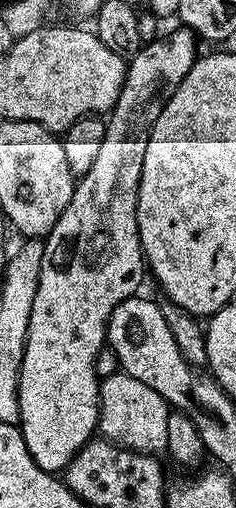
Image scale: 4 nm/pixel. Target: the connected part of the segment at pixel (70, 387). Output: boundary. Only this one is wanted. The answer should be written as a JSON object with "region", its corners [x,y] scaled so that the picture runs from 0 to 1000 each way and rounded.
{"region":[[[797,57],[763,59],[733,61],[720,69],[686,67],[678,73],[610,87],[597,102],[568,116],[542,118],[530,134],[521,175],[504,183],[492,207],[483,207],[475,219],[458,220],[445,234],[436,287],[419,291],[419,301],[403,319],[386,323],[386,333],[369,333],[369,341],[339,346],[335,358],[314,366],[309,386],[284,404],[284,411],[267,411],[250,435],[233,435],[233,443],[182,470],[191,488],[182,490],[182,514],[165,530],[165,569],[148,569],[148,593],[131,593],[131,632],[114,640],[106,693],[97,695],[97,711],[81,726],[72,787],[81,789],[81,813],[89,815],[81,839],[97,868],[114,876],[114,892],[131,892],[131,900],[148,907],[148,915],[165,915],[165,923],[212,931],[271,929],[297,907],[335,892],[335,884],[352,884],[377,874],[377,866],[398,862],[428,823],[428,758],[407,738],[407,703],[419,699],[428,685],[449,681],[470,616],[487,616],[487,608],[525,589],[568,587],[593,575],[581,571],[593,569],[614,541],[623,549],[614,498],[597,492],[597,469],[581,449],[581,390],[589,388],[589,364],[597,362],[597,343],[606,341],[606,309],[623,301],[631,264],[648,258],[657,238],[674,238],[674,222],[691,222],[708,199],[733,189],[742,175],[758,175],[775,152],[792,152],[792,144],[818,134],[818,124],[843,112],[843,98],[835,100],[839,71]]]}

